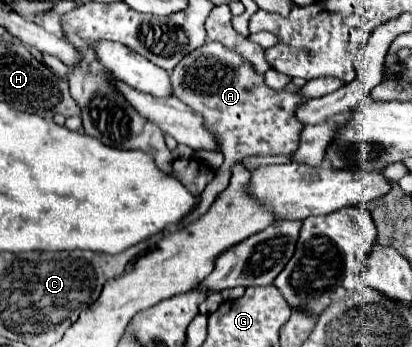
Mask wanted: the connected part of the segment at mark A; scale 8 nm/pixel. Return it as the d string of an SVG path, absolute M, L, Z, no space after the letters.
M207 42L187 54L171 72L171 82L175 96L197 110L197 114L205 118L205 128L217 134L219 148L225 156L223 166L217 170L217 178L203 190L197 206L177 224L177 230L183 230L183 226L203 216L215 202L217 194L227 188L231 178L229 168L233 162L255 154L289 154L297 148L303 126L295 120L295 108L303 102L303 98L299 98L295 92L271 90L263 82L261 74L257 74L239 54L227 50L219 42Z

